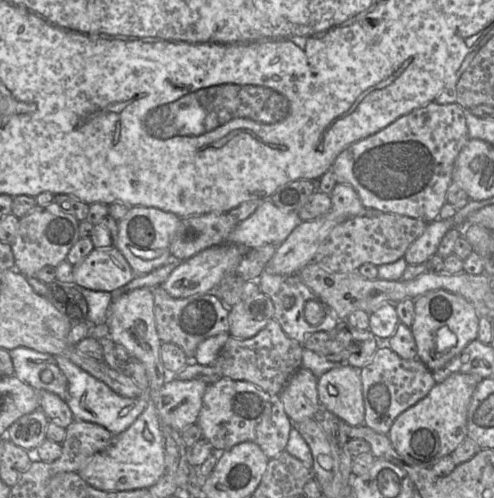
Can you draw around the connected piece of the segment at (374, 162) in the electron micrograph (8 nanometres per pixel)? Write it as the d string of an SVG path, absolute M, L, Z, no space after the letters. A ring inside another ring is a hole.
M433 101L398 117L378 132L353 142L337 155L331 166L337 183L353 187L365 210L399 214L427 223L436 220L453 181L455 160L470 140L465 111L457 103L443 105Z

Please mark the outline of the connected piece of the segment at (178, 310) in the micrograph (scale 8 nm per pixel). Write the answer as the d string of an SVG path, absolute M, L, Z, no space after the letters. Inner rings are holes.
M161 286L152 289L156 330L162 343L179 346L187 358L194 360L198 346L213 336L229 332L229 308L215 293L194 295L177 299L171 297Z

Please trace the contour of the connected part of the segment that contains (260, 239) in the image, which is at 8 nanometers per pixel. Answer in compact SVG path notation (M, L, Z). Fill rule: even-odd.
M262 200L256 211L230 233L227 243L248 249L266 244L280 245L301 222L297 212L285 212L270 200Z

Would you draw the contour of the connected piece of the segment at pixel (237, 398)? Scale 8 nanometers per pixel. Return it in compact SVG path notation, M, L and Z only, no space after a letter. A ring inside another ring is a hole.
M221 378L209 384L202 400L202 408L196 423L216 450L228 450L251 441L256 443L268 459L286 450L293 422L285 413L279 395L269 394L247 381Z

